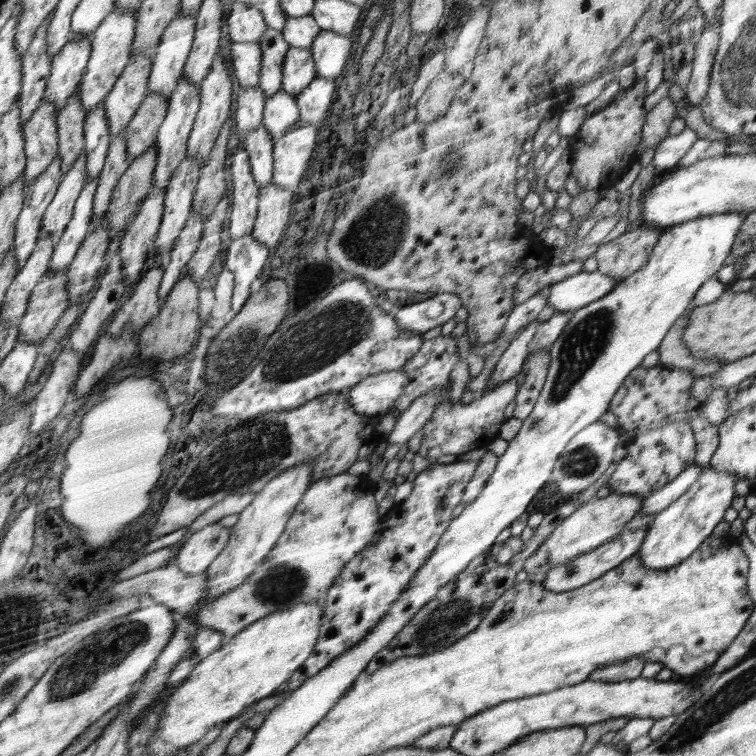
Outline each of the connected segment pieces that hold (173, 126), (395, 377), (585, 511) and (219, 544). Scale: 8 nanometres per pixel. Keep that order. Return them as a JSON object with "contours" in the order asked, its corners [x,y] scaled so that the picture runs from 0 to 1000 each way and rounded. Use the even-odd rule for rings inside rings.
{"contours":[[[[241,101],[234,115],[225,126],[224,144],[221,146],[220,159],[214,161],[210,169],[209,187],[209,214],[205,224],[205,249],[222,246],[222,242],[231,233],[238,214],[247,206],[247,187],[251,183],[253,172],[257,169],[258,156],[262,153],[263,140],[267,130],[262,111],[253,108]]],[[[533,488],[508,491],[484,499],[456,520],[460,522],[460,532],[476,550],[505,552],[511,545],[519,545],[521,530],[532,522],[534,512],[540,511],[542,504]]],[[[807,651],[799,659],[786,659],[766,669],[720,714],[706,733],[693,742],[693,757],[697,757],[700,765],[704,765],[706,770],[716,770],[720,761],[733,749],[746,746],[750,741],[757,741],[767,733],[780,730],[802,717],[808,717],[825,704],[828,693],[845,679],[852,660],[844,655]]],[[[280,692],[259,704],[241,724],[231,738],[238,754],[246,761],[267,759],[279,743],[302,722],[306,698]]]]}

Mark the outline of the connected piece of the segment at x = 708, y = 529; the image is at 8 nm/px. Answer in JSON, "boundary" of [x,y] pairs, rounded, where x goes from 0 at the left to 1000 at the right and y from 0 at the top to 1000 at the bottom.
{"boundary":[[[939,616],[929,619],[926,631],[911,643],[907,652],[865,680],[860,701],[843,728],[848,747],[862,753],[888,753],[907,742],[926,721],[940,712],[943,701],[956,689],[958,677],[974,659],[971,642],[976,634],[978,630],[968,628],[968,624],[947,623]]]}

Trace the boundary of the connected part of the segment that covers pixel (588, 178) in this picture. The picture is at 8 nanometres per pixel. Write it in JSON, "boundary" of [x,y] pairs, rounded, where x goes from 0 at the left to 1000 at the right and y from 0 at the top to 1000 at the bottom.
{"boundary":[[[843,104],[836,115],[820,123],[803,142],[775,156],[753,187],[750,196],[758,201],[755,230],[771,251],[792,253],[813,245],[843,212],[840,201],[848,188],[848,172],[856,155],[853,119],[853,104]]]}

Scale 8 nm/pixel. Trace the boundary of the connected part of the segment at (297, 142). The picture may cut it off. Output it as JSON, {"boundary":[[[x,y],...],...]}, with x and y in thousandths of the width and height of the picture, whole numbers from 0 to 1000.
{"boundary":[[[396,163],[361,187],[360,242],[376,249],[397,243],[418,193],[418,177],[418,165]]]}

